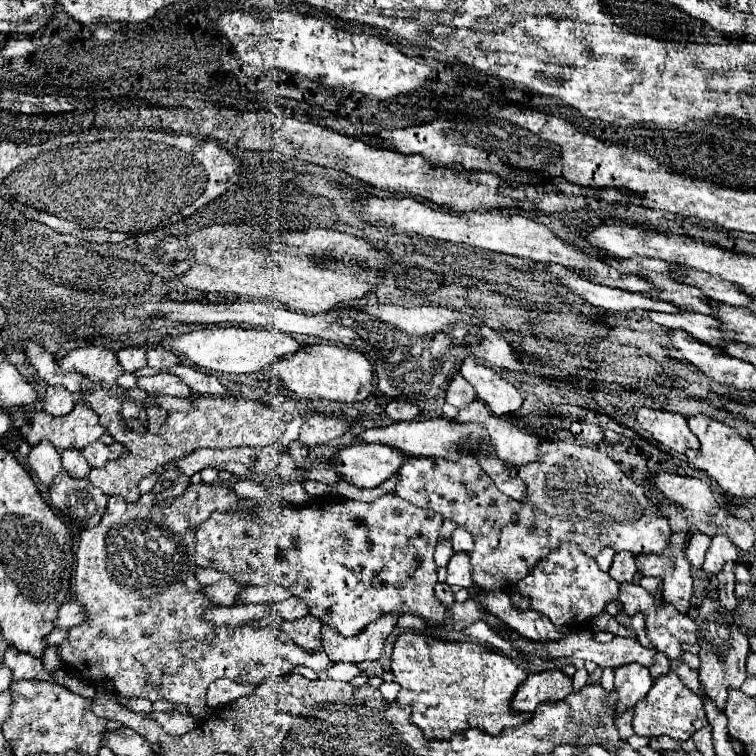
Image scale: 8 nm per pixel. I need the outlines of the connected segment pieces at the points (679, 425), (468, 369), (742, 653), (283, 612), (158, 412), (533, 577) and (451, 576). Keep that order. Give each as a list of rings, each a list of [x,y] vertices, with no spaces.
[[[639,409],[637,423],[653,435],[653,439],[677,453],[685,453],[687,449],[698,450],[698,438],[687,427],[687,419],[679,413],[663,411],[663,409]]]
[[[473,357],[463,359],[461,375],[475,387],[479,399],[495,415],[511,415],[521,409],[523,405],[521,393],[509,381],[499,377],[493,369],[477,363]]]
[[[705,599],[697,607],[693,617],[699,625],[697,637],[699,637],[699,647],[701,647],[701,653],[699,653],[699,659],[701,659],[699,687],[707,699],[715,701],[719,711],[725,711],[729,689],[739,689],[743,685],[743,681],[747,679],[745,659],[749,653],[749,641],[733,623],[733,615],[725,607],[721,607],[721,603],[717,599]]]
[[[291,597],[291,599],[285,599],[285,601],[273,603],[273,609],[285,621],[301,619],[301,617],[309,615],[309,607],[305,607],[305,603],[301,603],[301,599],[297,599],[297,597]]]
[[[154,406],[146,410],[148,419],[148,429],[151,429],[151,433],[159,433],[161,425],[163,425],[167,419],[168,412],[159,406]]]
[[[563,543],[557,551],[553,551],[547,559],[543,559],[521,583],[513,589],[527,595],[531,601],[537,603],[535,611],[547,615],[553,625],[569,627],[569,625],[583,625],[595,615],[599,615],[609,601],[617,597],[619,583],[609,577],[609,573],[601,571],[593,557],[581,553],[581,549],[573,543]]]
[[[455,553],[449,561],[446,582],[449,585],[457,585],[463,589],[471,587],[471,565],[469,565],[469,553]]]

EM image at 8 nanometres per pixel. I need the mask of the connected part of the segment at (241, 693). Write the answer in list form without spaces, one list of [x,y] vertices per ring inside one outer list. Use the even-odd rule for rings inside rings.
[[[219,679],[219,681],[213,681],[209,685],[209,691],[207,691],[207,705],[211,709],[215,707],[221,707],[233,699],[239,699],[239,697],[245,697],[249,693],[253,693],[255,685],[241,685],[241,683],[235,683],[231,679]]]

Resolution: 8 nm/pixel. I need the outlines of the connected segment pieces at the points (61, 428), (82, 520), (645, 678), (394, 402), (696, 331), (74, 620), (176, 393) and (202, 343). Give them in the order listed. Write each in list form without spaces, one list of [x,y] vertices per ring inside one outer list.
[[[77,403],[77,405],[73,407],[73,411],[71,411],[69,415],[65,415],[65,417],[53,417],[53,415],[49,415],[49,413],[45,413],[45,411],[27,411],[27,413],[23,413],[23,415],[15,421],[15,427],[19,429],[21,437],[23,437],[31,447],[37,445],[37,443],[43,441],[43,439],[51,441],[57,451],[65,451],[65,449],[79,449],[79,451],[81,451],[83,447],[87,447],[89,443],[95,443],[95,441],[113,443],[113,437],[111,437],[111,435],[107,433],[107,429],[99,423],[97,413],[95,413],[93,409],[89,409],[87,405],[81,405],[81,403]]]
[[[67,471],[55,477],[51,485],[51,503],[81,527],[93,527],[103,517],[107,495],[89,479],[73,479]]]
[[[625,665],[625,667],[615,669],[615,691],[619,695],[617,715],[623,715],[639,699],[643,699],[647,695],[647,691],[651,689],[651,685],[653,685],[653,679],[651,679],[647,667]]]
[[[391,399],[385,405],[385,415],[393,421],[413,421],[419,415],[419,409],[409,403],[409,401],[399,401],[399,399]]]
[[[683,311],[683,313],[673,313],[673,315],[669,315],[669,313],[649,313],[647,317],[655,323],[665,325],[665,327],[683,329],[683,331],[691,333],[693,337],[697,337],[699,341],[705,341],[713,351],[717,351],[721,355],[725,355],[723,343],[731,341],[721,331],[721,323],[717,323],[717,319],[713,319],[709,315]]]
[[[69,601],[69,603],[65,603],[61,609],[59,609],[59,615],[57,615],[57,619],[53,621],[53,625],[55,625],[55,629],[71,629],[73,625],[79,625],[81,623],[81,607],[75,603],[73,605],[73,601]]]
[[[157,373],[151,377],[139,377],[137,387],[145,389],[149,395],[171,395],[171,397],[189,397],[191,389],[173,373]]]
[[[215,327],[215,329],[201,329],[181,337],[165,339],[163,345],[177,355],[191,359],[193,365],[209,371],[219,373],[255,373],[263,367],[271,365],[275,359],[287,357],[297,353],[303,345],[285,335],[281,331],[267,331],[267,329],[243,329],[243,327]]]

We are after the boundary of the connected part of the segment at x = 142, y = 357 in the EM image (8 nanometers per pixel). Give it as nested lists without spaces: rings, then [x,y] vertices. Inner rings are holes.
[[[127,347],[127,349],[119,349],[117,351],[117,359],[121,363],[121,367],[129,373],[135,373],[137,369],[147,367],[147,355],[143,347]]]

